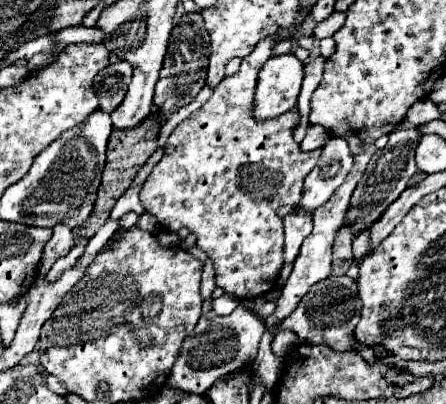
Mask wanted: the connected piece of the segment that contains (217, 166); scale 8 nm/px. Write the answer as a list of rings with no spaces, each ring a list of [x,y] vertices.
[[[264,39],[256,45],[256,49],[242,59],[238,73],[232,77],[224,77],[216,87],[208,103],[192,113],[186,121],[182,121],[166,143],[166,153],[160,163],[148,175],[144,189],[140,193],[140,201],[148,213],[152,213],[160,227],[176,233],[182,227],[188,227],[198,237],[198,247],[206,251],[216,269],[216,285],[236,299],[254,299],[272,291],[278,279],[278,271],[282,267],[282,251],[284,251],[284,231],[282,219],[278,217],[278,207],[290,205],[296,207],[302,197],[304,177],[314,169],[320,151],[302,153],[300,145],[292,137],[292,127],[298,125],[300,113],[298,109],[290,109],[272,121],[254,121],[252,105],[254,105],[254,89],[256,79],[262,65],[270,59],[270,51],[274,49],[276,39]]]

